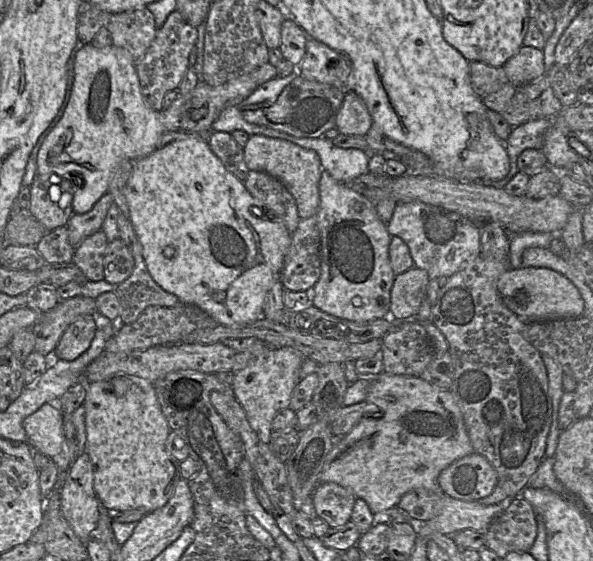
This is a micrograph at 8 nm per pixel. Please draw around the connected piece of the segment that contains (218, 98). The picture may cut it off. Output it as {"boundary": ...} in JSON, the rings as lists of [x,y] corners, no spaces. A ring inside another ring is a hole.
{"boundary":[[[91,43],[84,44],[75,55],[74,81],[66,108],[38,151],[36,175],[56,174],[62,178],[74,176],[76,185],[72,182],[72,211],[75,214],[84,214],[90,211],[95,203],[108,192],[110,179],[121,162],[135,162],[151,154],[157,149],[160,138],[166,132],[184,130],[207,133],[225,108],[240,104],[260,85],[276,76],[276,67],[265,63],[247,75],[216,87],[210,86],[200,78],[191,92],[178,94],[170,107],[155,111],[143,98],[136,63],[125,49],[114,45],[98,49]]]}

